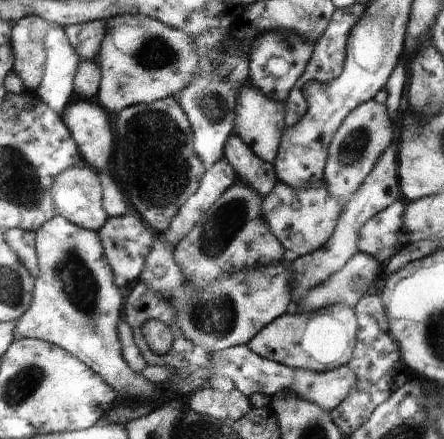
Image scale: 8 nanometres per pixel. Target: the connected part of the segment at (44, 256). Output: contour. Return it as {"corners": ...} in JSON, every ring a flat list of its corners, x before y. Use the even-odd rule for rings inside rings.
{"corners":[[56,214,37,231,37,286,33,305,18,321,17,337,36,338,62,346,93,368,118,395,134,395,140,401,158,400,158,392,141,373,129,366,120,347,118,332,122,295,116,287,104,242,98,232,82,229]]}

